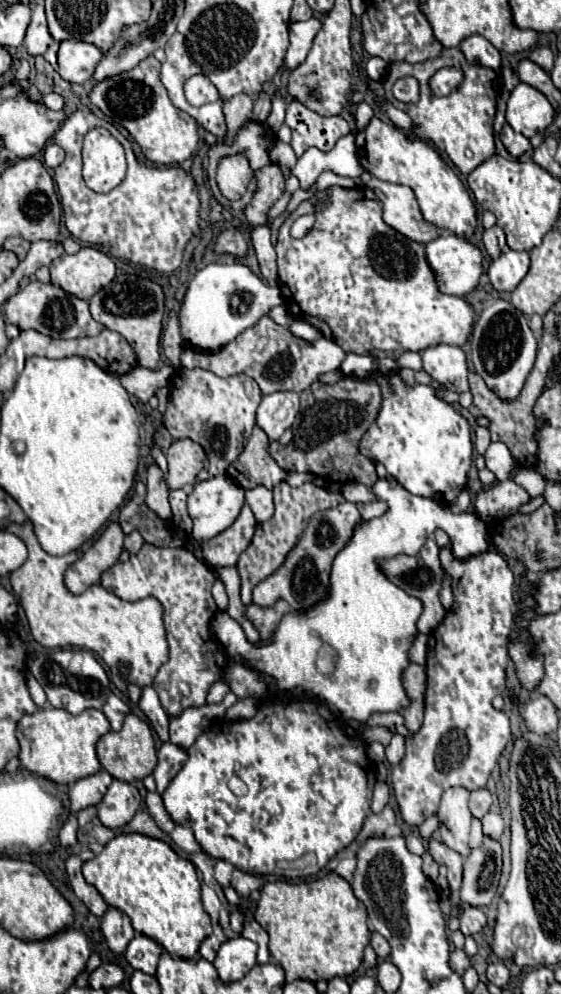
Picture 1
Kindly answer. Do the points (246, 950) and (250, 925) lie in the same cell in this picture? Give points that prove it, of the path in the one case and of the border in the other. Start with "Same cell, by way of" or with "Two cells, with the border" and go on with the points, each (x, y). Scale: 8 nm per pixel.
Two cells, with the border (242, 936), (246, 937), (247, 939), (250, 939), (251, 941), (254, 941), (258, 945), (257, 963)

